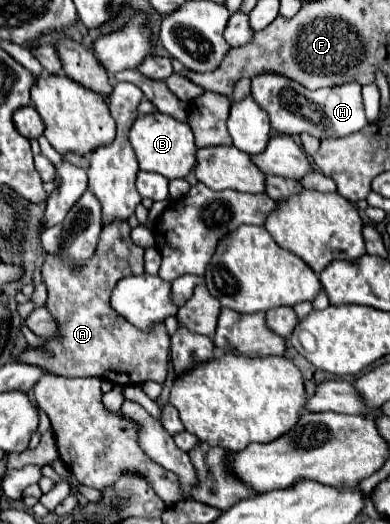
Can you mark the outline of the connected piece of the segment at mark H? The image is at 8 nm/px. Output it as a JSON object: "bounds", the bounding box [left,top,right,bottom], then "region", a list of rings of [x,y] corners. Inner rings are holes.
{"bounds":[251,75,369,139],"region":[[[259,75],[251,81],[251,95],[255,101],[267,111],[271,129],[279,135],[303,135],[309,133],[317,139],[327,137],[347,137],[351,133],[357,133],[359,129],[367,127],[369,121],[363,111],[363,99],[361,99],[361,87],[359,83],[347,83],[333,89],[317,89],[309,91],[303,85],[289,81],[281,75]]]}

